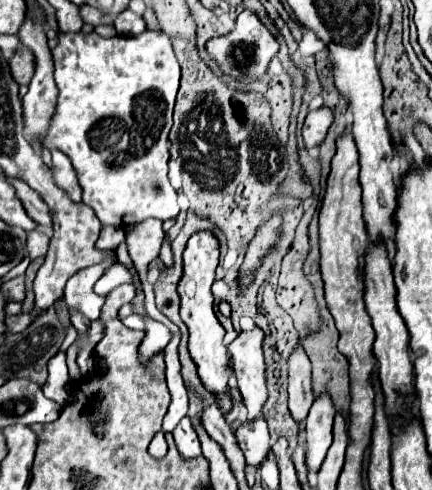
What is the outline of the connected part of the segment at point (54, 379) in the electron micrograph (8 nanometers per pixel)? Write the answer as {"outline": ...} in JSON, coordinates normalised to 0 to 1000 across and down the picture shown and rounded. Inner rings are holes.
{"outline":[[[144,714],[111,735],[111,763],[116,763],[111,776],[97,788],[102,804],[120,804],[120,816],[139,829],[157,824],[153,784],[157,784],[162,767],[157,767],[157,751],[153,751],[153,722]]]}

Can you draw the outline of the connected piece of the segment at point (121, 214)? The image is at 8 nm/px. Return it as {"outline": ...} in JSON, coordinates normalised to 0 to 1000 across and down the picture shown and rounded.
{"outline":[[[222,65],[213,69],[144,69],[134,82],[134,94],[120,102],[125,110],[125,163],[134,176],[134,208],[130,208],[130,224],[116,241],[116,261],[106,269],[106,286],[116,298],[134,302],[144,314],[153,314],[171,339],[171,347],[181,351],[181,367],[185,380],[194,388],[190,412],[204,416],[227,449],[236,453],[236,461],[269,461],[269,465],[287,465],[306,453],[329,453],[338,445],[370,445],[370,449],[389,449],[403,445],[417,433],[412,420],[412,396],[398,384],[394,367],[389,367],[389,269],[398,257],[398,224],[403,224],[403,204],[412,192],[412,176],[417,176],[417,131],[398,106],[398,90],[389,82],[389,73],[380,73],[375,65],[329,65],[315,78],[287,78],[287,73],[264,73],[264,78],[231,78]]]}

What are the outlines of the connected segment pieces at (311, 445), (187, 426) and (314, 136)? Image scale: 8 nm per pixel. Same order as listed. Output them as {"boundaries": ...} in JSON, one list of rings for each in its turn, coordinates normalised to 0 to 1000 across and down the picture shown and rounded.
{"boundaries":[[[[745,804],[727,816],[718,845],[708,849],[708,955],[713,963],[731,963],[755,922],[769,906],[769,857],[773,857],[773,829],[759,804]]],[[[426,849],[417,857],[417,865],[398,878],[398,886],[403,886],[403,898],[407,898],[412,922],[421,922],[426,935],[449,935],[449,931],[468,927],[463,898],[454,890],[454,878],[449,878],[444,861],[440,861],[440,849]]],[[[736,220],[708,237],[708,249],[699,257],[699,286],[704,286],[708,306],[745,294],[769,245],[773,237],[764,220]]]]}

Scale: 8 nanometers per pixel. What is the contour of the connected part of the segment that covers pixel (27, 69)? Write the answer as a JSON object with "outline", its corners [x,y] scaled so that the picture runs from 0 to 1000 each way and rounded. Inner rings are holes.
{"outline":[[[69,102],[56,106],[37,106],[23,118],[23,143],[28,143],[28,159],[46,171],[46,176],[65,176],[74,147],[79,147],[79,118]]]}

